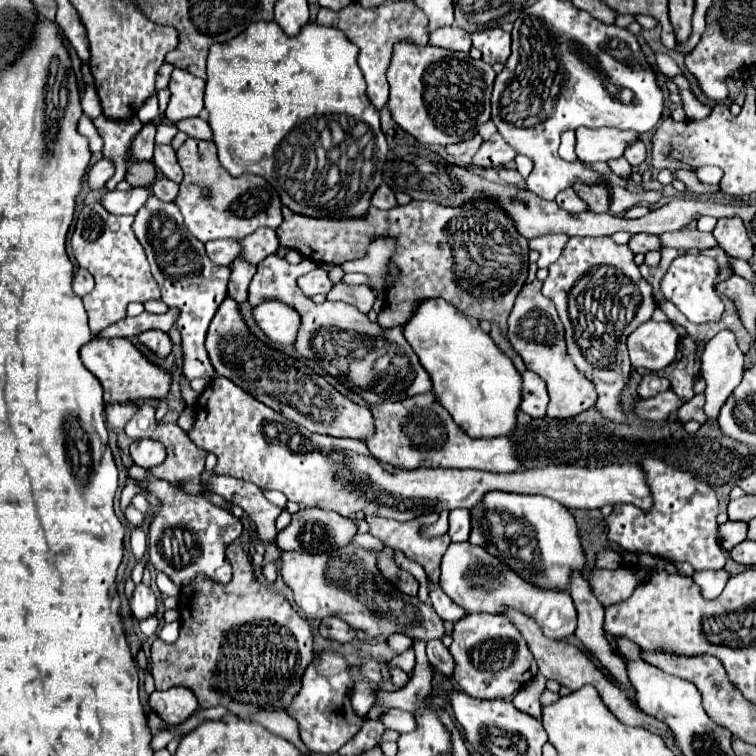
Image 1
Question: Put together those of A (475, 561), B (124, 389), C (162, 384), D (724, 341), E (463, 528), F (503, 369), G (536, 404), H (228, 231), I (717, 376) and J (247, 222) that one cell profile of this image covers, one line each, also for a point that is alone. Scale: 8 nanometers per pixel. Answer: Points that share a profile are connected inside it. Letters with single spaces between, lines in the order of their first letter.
A
B C
D I
E
F
G
H J

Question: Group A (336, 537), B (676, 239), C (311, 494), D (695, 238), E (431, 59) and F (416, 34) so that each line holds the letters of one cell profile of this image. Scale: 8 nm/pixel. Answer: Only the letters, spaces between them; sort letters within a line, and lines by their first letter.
A
B D
C
E
F

